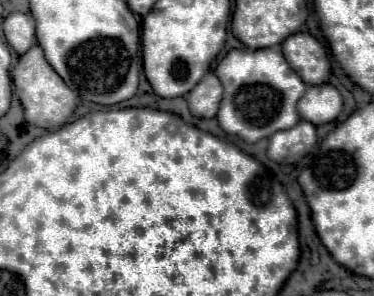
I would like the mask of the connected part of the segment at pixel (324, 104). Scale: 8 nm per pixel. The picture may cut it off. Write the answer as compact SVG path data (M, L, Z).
M317 85L317 87L307 87L305 95L297 103L297 111L301 119L313 123L313 125L323 125L329 121L335 121L343 109L343 99L339 91L333 85Z

